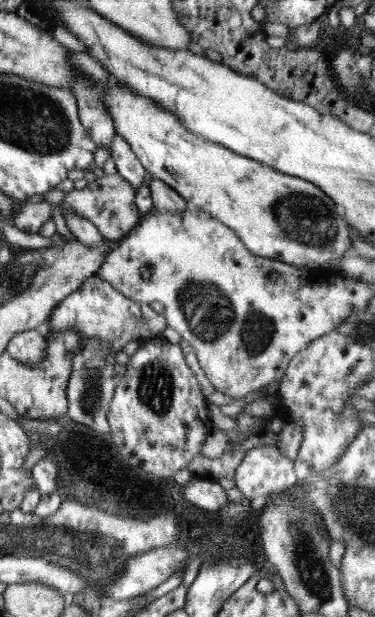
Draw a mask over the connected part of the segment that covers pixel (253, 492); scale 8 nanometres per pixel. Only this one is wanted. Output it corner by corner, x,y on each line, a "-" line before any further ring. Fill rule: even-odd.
276,445
254,447
238,461
235,486
257,504
294,487
298,481
294,462
280,453

